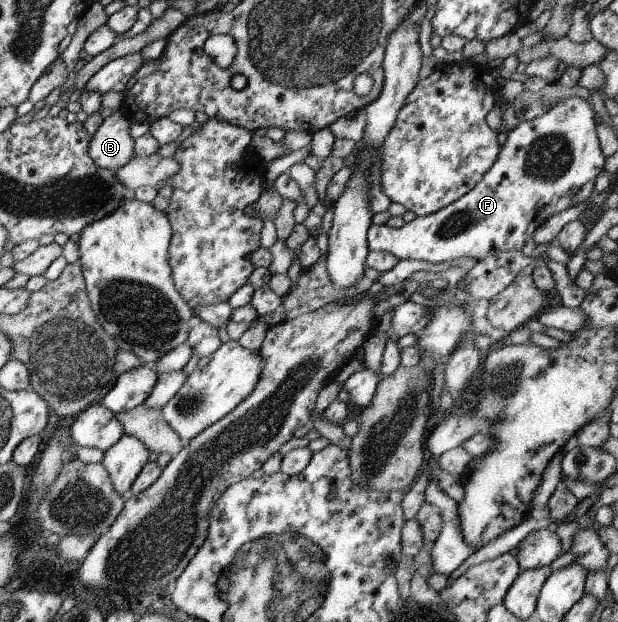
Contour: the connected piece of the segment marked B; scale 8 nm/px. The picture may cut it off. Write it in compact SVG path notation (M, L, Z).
M117 111L102 120L95 133L91 134L88 145L88 154L95 167L115 172L134 156L134 140L129 136L129 126L130 123Z

